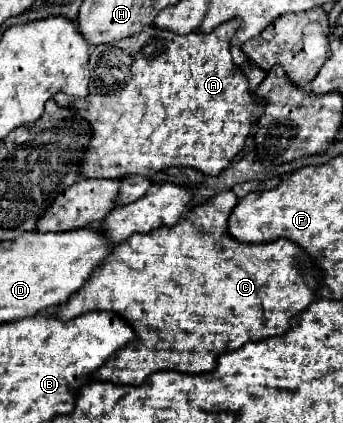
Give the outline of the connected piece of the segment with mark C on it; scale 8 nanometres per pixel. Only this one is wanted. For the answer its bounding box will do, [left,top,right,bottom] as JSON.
[54,196,320,386]

